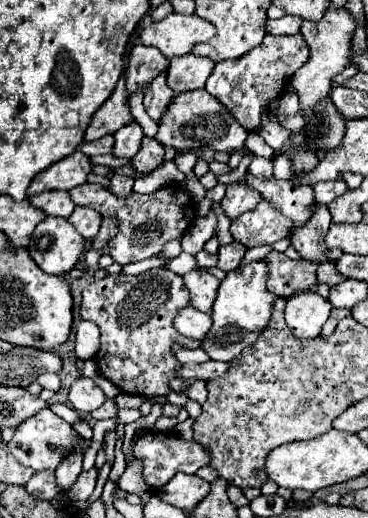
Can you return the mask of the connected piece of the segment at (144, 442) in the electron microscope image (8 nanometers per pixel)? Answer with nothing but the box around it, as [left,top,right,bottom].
[131,431,207,491]

